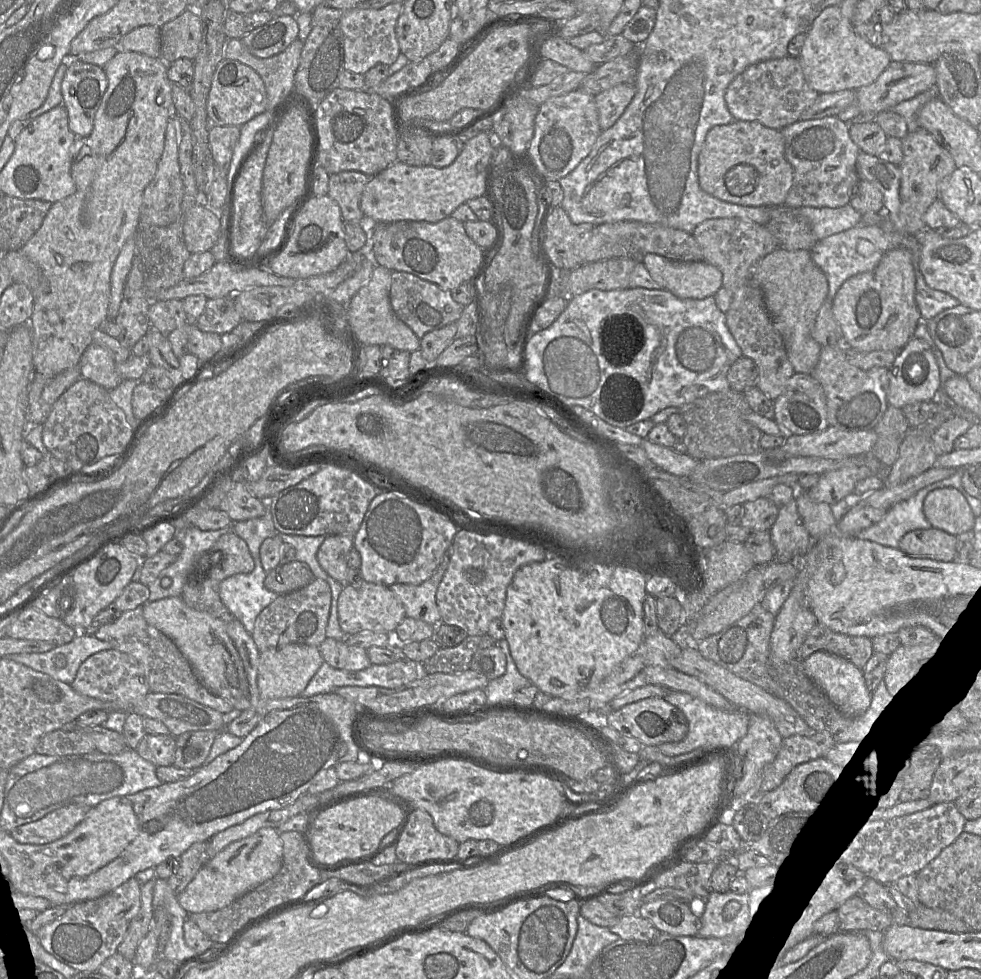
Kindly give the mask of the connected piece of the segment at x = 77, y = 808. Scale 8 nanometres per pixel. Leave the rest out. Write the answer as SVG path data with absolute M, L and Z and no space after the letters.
M70 804L13 829L10 835L22 844L48 844L69 834L90 809L86 805Z

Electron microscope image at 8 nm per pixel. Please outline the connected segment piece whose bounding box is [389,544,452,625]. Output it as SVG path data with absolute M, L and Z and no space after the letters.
M452 544L443 555L442 561L433 575L418 585L396 583L390 590L400 599L408 617L424 621L431 625L441 622L441 615L436 603L436 591L452 556Z

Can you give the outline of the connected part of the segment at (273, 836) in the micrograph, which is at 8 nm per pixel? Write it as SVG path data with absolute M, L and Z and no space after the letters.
M272 827L261 828L251 836L230 843L209 860L177 896L178 903L188 915L223 909L273 878L280 871L282 861L279 831Z

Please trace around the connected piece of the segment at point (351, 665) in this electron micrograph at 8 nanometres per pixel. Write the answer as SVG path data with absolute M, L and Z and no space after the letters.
M327 637L318 648L324 661L337 669L358 671L372 664L367 649L334 638Z

